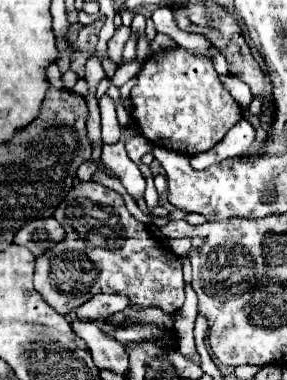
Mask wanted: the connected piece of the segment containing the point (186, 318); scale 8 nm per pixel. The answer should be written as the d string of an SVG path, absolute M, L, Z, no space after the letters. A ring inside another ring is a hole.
M186 286L186 302L182 306L182 310L178 310L174 314L174 330L176 330L176 336L178 336L178 342L180 342L180 348L178 352L184 356L184 358L190 358L192 362L200 364L200 354L196 352L196 346L194 346L194 318L198 314L198 308L196 308L196 292Z

